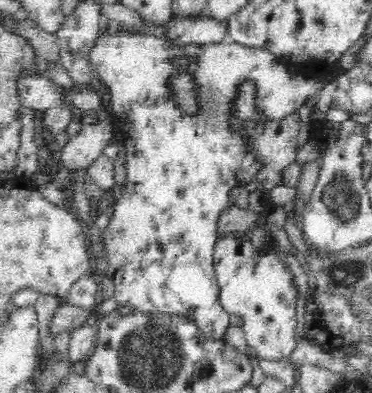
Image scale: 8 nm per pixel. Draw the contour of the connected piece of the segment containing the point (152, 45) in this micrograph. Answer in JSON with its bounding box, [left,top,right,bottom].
[86,31,325,340]

